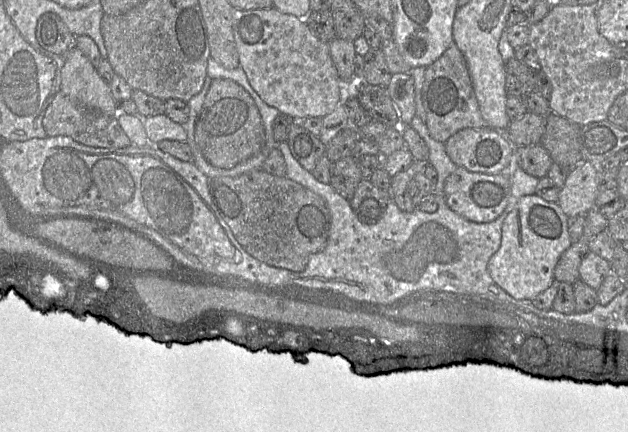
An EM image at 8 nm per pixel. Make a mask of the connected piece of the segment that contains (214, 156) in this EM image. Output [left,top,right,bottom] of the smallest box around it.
[195,79,265,168]

